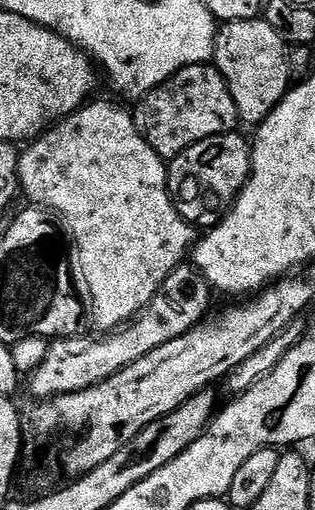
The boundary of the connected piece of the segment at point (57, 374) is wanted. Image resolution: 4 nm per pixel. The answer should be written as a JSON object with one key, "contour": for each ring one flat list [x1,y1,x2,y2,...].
{"contour":[[183,265,172,269,152,301,148,301,144,310,139,311,136,318,121,329,98,337,102,339,71,337,53,340,48,349,48,357,44,357,42,364,29,376,30,391,35,395,33,398,41,401,100,385,100,381,108,381,108,377,120,373,120,369,152,353,152,349,160,349,160,345,168,345,168,341,184,337,184,333,194,330,207,318,210,295,210,282,198,272,197,267]]}

